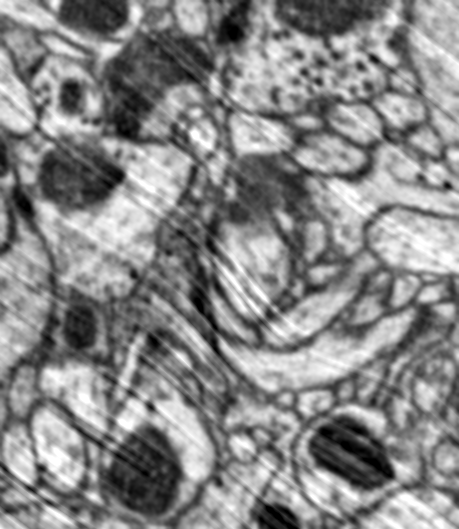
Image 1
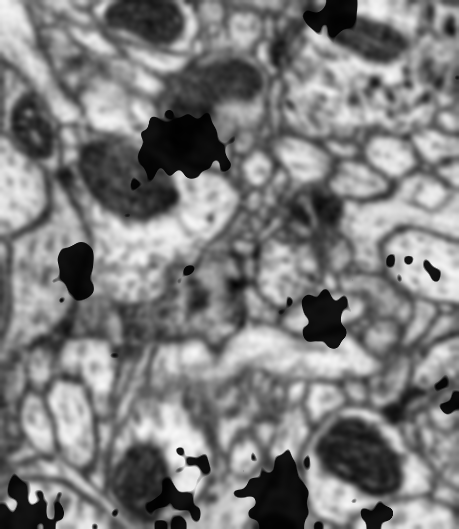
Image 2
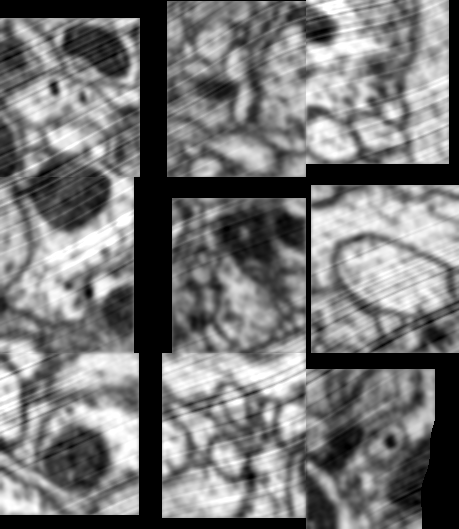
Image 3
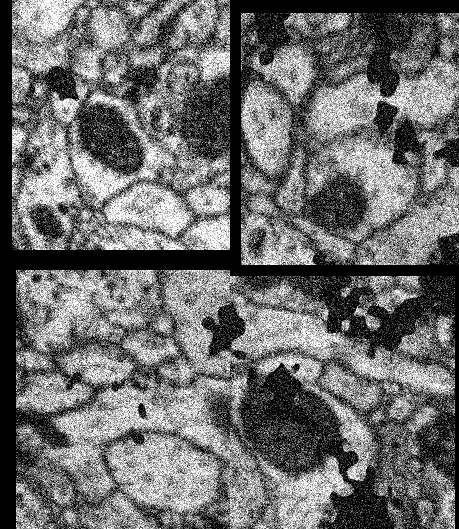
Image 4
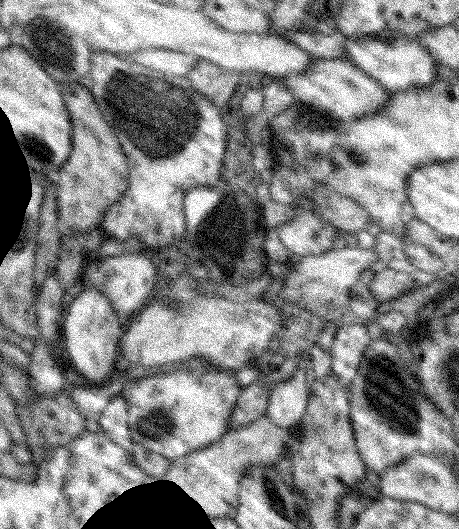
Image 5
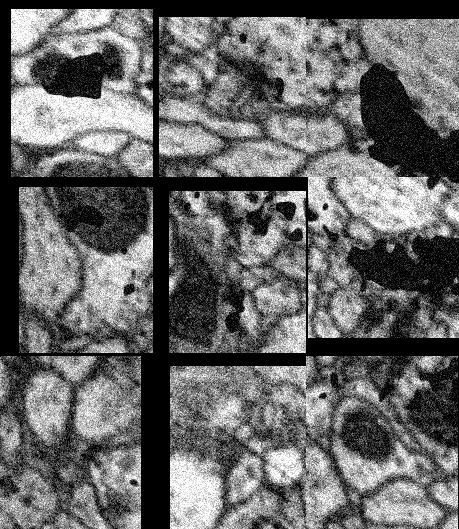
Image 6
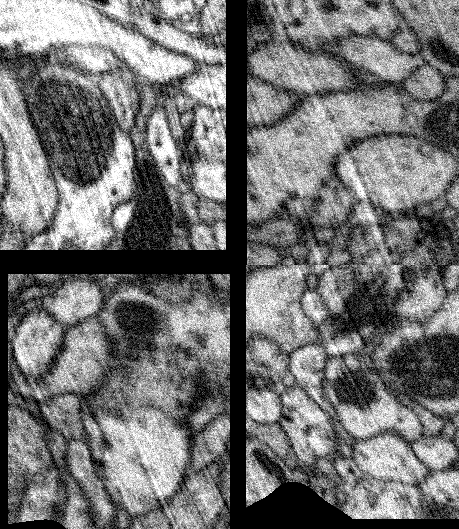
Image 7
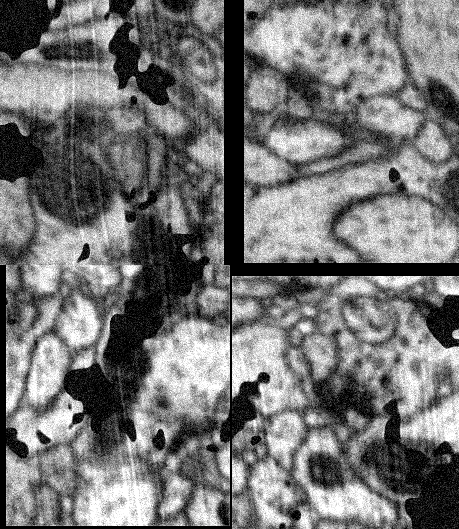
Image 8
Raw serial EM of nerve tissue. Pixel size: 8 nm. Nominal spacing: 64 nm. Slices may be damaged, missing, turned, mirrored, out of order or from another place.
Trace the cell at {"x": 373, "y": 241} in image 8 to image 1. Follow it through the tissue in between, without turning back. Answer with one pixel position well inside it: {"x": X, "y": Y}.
{"x": 426, "y": 245}

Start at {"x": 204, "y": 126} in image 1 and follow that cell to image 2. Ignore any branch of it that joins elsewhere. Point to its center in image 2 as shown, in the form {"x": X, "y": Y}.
{"x": 256, "y": 170}

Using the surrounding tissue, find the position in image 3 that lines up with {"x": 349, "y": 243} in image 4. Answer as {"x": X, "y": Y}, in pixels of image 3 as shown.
{"x": 81, "y": 501}

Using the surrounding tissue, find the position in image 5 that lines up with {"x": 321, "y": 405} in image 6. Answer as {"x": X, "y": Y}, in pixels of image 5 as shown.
{"x": 348, "y": 352}

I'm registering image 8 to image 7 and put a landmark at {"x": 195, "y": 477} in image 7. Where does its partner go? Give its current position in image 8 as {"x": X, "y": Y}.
{"x": 170, "y": 513}

